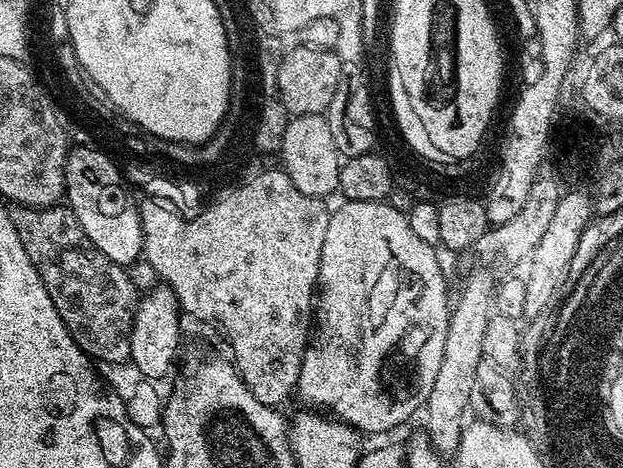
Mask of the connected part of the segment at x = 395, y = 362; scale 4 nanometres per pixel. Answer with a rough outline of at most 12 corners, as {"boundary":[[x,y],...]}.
{"boundary":[[388,202],[342,203],[296,395],[358,433],[425,407],[451,296]]}

